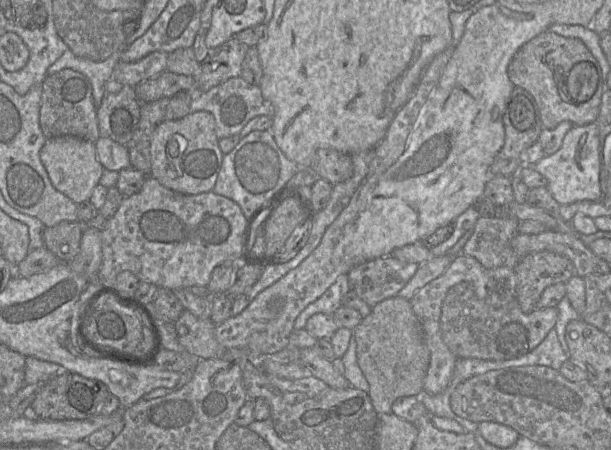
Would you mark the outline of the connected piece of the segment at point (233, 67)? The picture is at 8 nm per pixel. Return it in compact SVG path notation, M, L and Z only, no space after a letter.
M200 28L192 46L198 62L197 74L193 76L195 87L202 91L241 76L242 63L249 48L235 38L210 48L205 43L207 31Z

